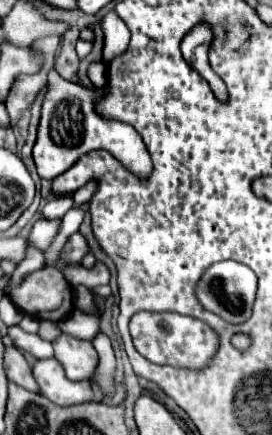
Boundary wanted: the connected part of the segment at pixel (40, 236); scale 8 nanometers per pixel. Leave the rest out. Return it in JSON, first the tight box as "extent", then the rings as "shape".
{"extent":[28,219,56,251],"shape":[[[38,219],[34,225],[32,225],[32,231],[30,231],[30,237],[28,237],[28,243],[40,251],[46,251],[52,243],[56,235],[56,221],[48,223],[44,219]]]}

